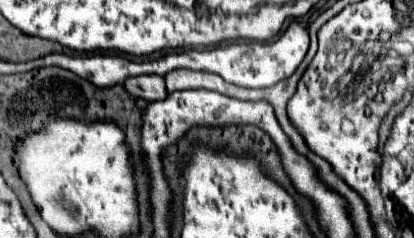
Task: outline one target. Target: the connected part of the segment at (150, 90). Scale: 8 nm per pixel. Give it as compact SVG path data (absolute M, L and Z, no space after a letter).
M139 75L139 77L129 77L123 83L125 91L137 99L145 99L145 101L159 101L163 97L167 97L165 91L165 81L159 75Z

